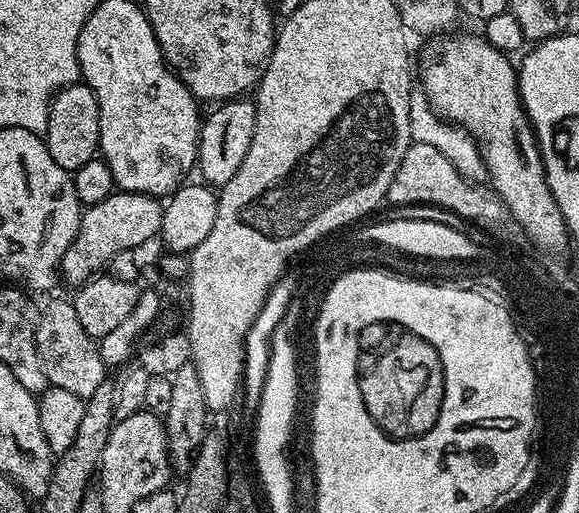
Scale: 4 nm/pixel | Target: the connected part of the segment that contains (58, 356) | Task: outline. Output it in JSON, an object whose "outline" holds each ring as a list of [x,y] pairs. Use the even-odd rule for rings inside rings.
{"outline":[[[73,300],[54,301],[51,305],[41,306],[36,327],[36,347],[50,385],[64,387],[64,391],[72,391],[72,395],[85,399],[96,391],[96,387],[100,387],[102,381],[107,380],[108,366],[102,361],[98,341],[84,331]]]}

